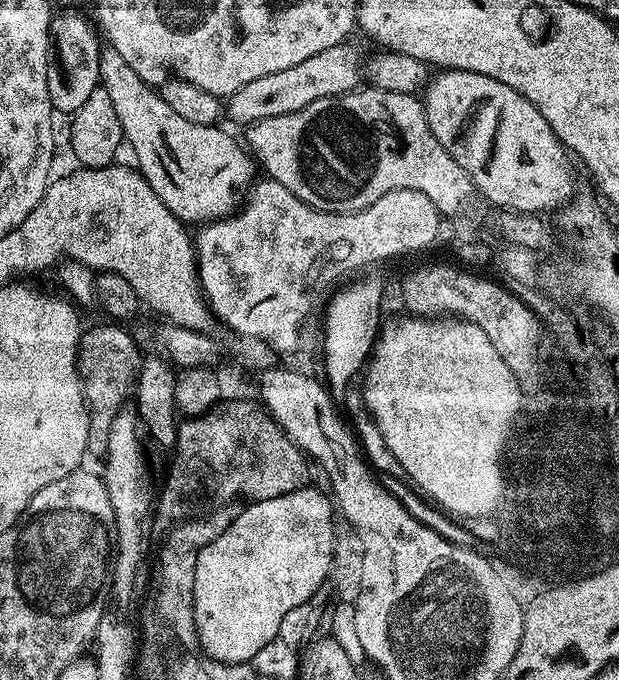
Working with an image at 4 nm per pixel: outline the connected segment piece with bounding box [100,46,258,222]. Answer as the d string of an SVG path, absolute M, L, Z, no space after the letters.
M110 46L101 47L100 50L100 83L110 94L110 102L114 102L124 140L136 155L135 167L146 178L154 194L162 198L162 202L181 222L208 222L213 218L223 218L241 203L240 192L247 193L251 189L258 173L258 165L252 153L241 141L239 144L230 133L223 132L216 124L199 124L182 118L182 114L177 114L153 85L138 78L138 74L134 74L130 68L130 62L126 62L126 58L122 58L122 54Z

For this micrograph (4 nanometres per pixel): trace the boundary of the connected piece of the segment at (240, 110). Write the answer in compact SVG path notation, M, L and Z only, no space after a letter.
M352 42L330 46L330 50L322 50L322 54L314 54L314 58L298 62L298 66L289 66L287 70L278 70L263 78L254 78L254 82L246 82L242 90L227 97L226 116L236 124L247 126L262 118L294 114L294 110L302 110L302 106L310 106L310 102L318 98L353 91L361 83L360 76L362 80L362 60L360 64L360 52Z

